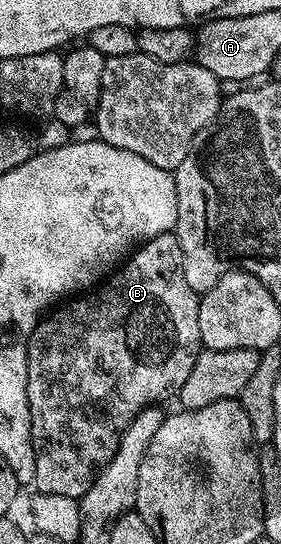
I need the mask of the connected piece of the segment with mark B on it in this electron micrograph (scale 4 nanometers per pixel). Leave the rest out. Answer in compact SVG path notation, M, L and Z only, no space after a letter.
M177 234L157 235L149 239L147 243L141 244L101 286L83 294L81 298L74 297L69 301L63 302L61 306L51 310L39 322L36 330L30 332L25 348L26 356L28 357L30 432L32 433L32 445L36 453L36 477L32 487L37 494L47 495L48 493L54 493L59 497L72 497L73 499L81 500L82 495L88 493L88 489L92 489L96 477L106 468L108 461L112 461L112 457L120 445L122 431L128 429L131 421L145 407L161 404L163 402L161 399L165 395L173 396L181 389L184 385L184 380L188 377L188 373L192 373L192 365L196 365L196 357L199 351L203 350L202 338L200 337L200 313L198 312L199 298L199 292L194 291L192 285L188 285L188 277L184 277L184 257L182 256Z

